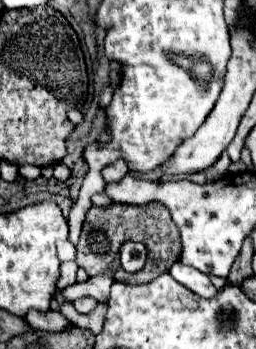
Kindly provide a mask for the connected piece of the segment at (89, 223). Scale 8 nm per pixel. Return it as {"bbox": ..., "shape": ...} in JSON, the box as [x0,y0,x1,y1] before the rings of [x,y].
{"bbox":[75,202,181,284],"shape":[[[149,202],[145,206],[115,204],[115,206],[107,206],[105,210],[95,210],[95,206],[91,206],[87,216],[85,216],[81,238],[77,244],[77,258],[75,258],[77,266],[87,270],[89,276],[103,272],[113,262],[123,240],[133,240],[133,242],[145,244],[149,250],[149,256],[147,256],[147,264],[141,272],[125,274],[123,268],[119,268],[115,274],[115,280],[123,280],[123,282],[131,282],[131,284],[143,284],[143,282],[149,282],[161,274],[167,274],[169,268],[175,262],[179,262],[179,256],[181,256],[179,230],[177,230],[175,222],[171,220],[169,210],[163,204]]]}

